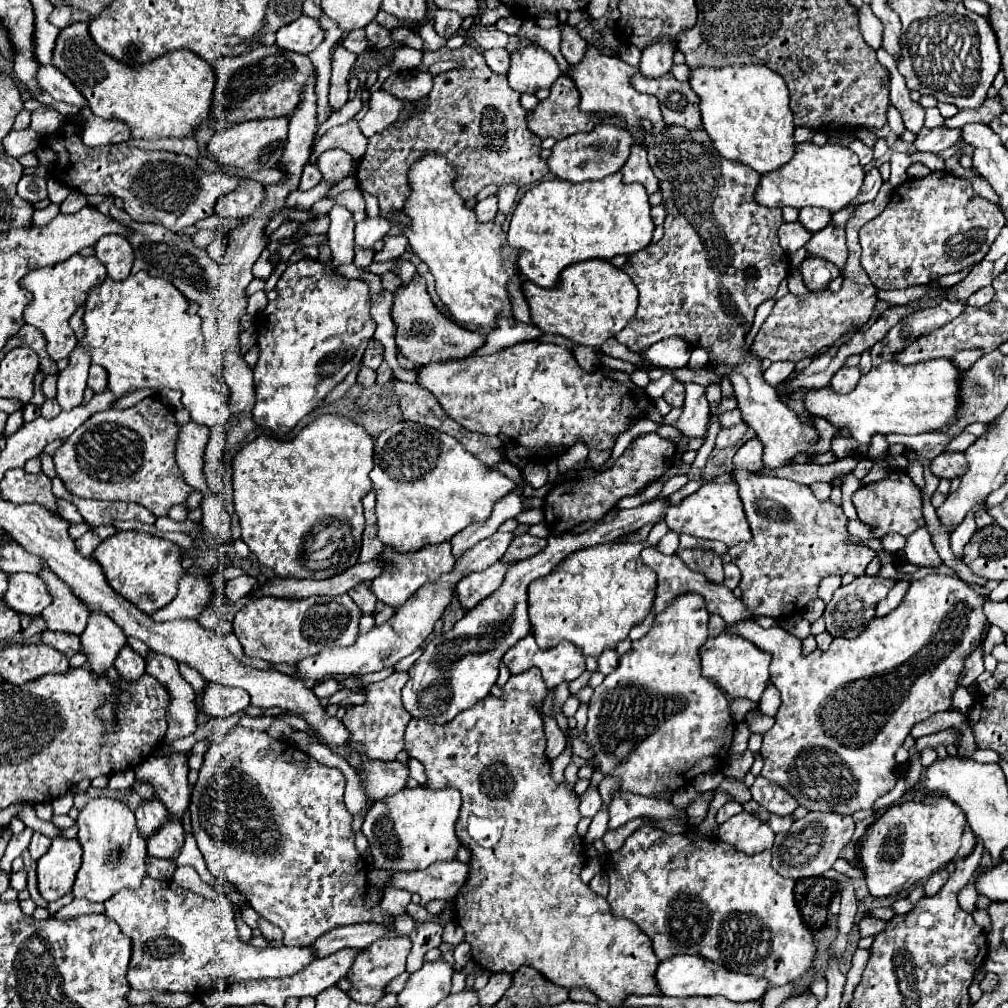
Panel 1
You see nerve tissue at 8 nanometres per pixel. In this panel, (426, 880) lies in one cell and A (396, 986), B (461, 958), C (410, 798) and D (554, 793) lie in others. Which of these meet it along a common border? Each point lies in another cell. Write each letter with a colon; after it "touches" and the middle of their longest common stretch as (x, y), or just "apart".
A: apart
B: apart
C: touches (428, 866)
D: touches (465, 881)

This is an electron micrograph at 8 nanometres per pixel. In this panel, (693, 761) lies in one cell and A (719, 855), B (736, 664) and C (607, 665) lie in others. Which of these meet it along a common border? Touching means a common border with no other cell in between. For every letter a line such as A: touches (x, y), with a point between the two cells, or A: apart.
A: apart
B: touches (706, 676)
C: touches (616, 668)

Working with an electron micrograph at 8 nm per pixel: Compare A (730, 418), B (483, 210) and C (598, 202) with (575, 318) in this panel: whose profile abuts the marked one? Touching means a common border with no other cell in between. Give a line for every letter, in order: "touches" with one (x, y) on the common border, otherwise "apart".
A: apart
B: apart
C: touches (562, 272)

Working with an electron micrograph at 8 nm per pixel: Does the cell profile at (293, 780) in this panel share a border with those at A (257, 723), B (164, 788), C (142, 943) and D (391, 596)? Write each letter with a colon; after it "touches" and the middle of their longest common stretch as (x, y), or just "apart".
A: touches (250, 728)
B: touches (190, 797)
C: touches (297, 945)
D: apart

